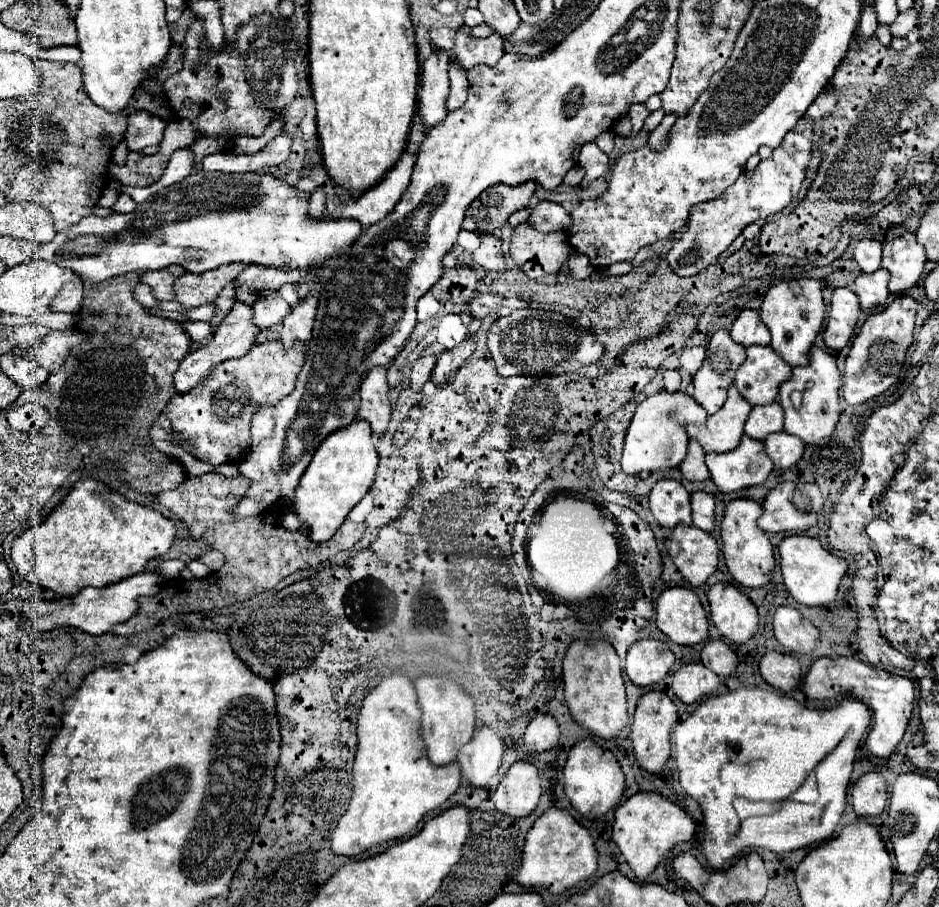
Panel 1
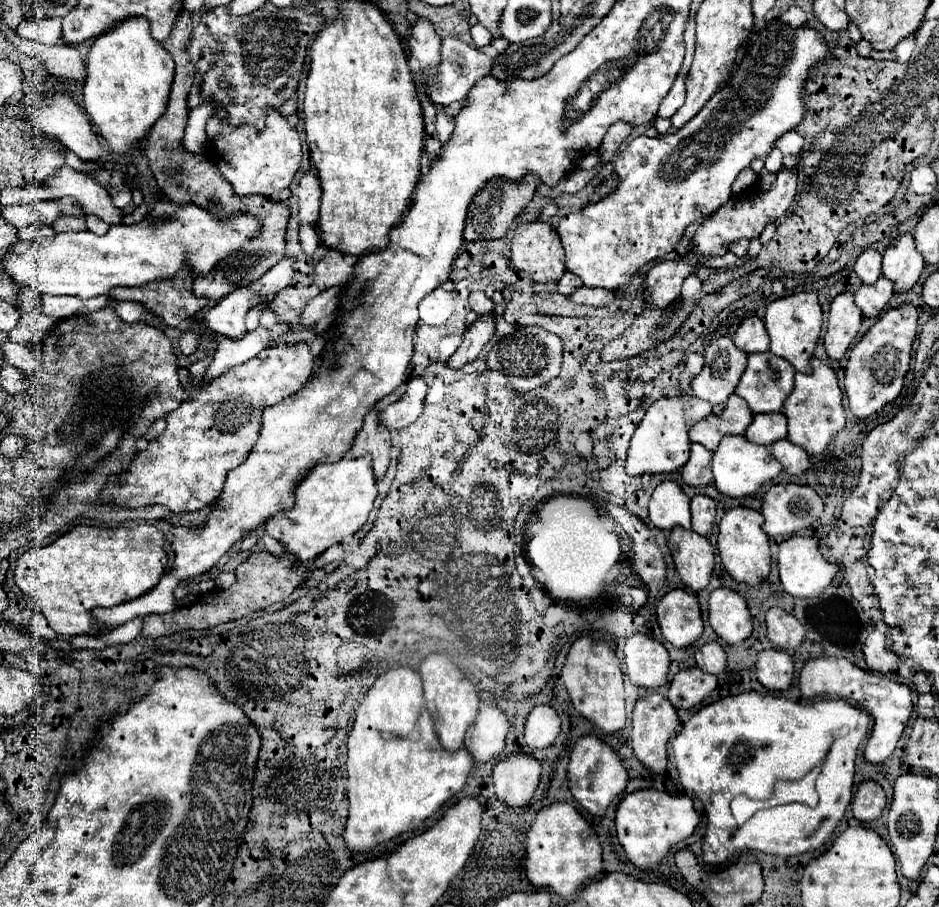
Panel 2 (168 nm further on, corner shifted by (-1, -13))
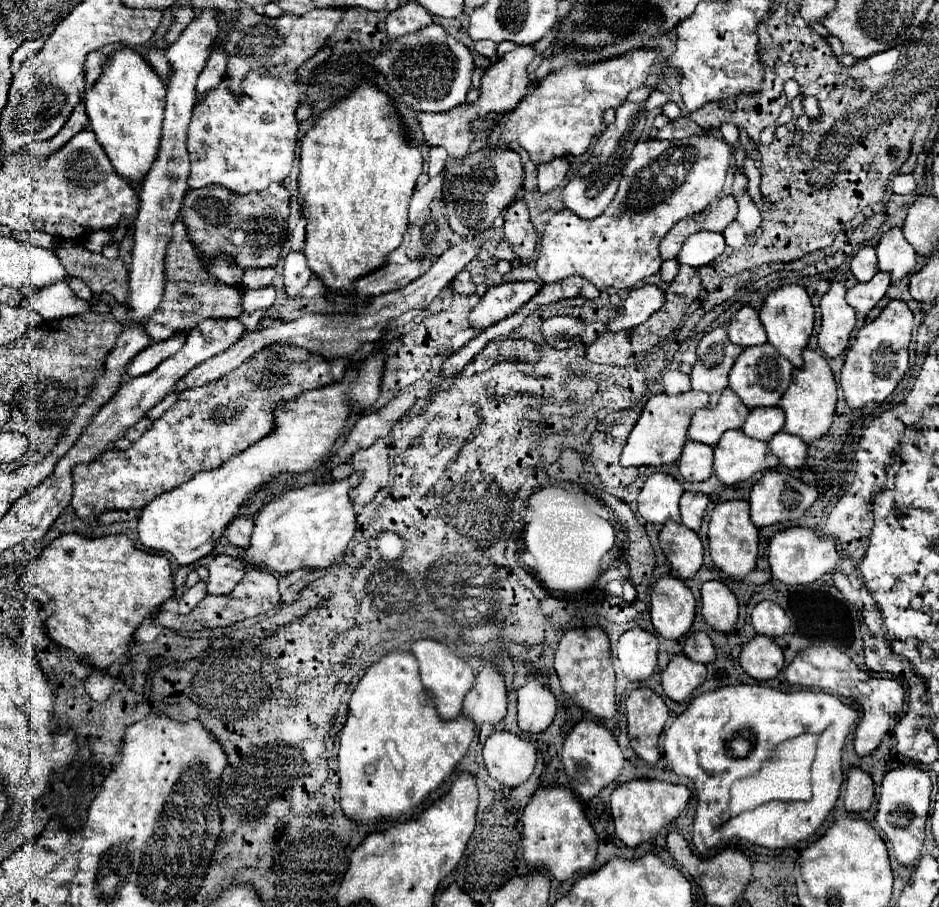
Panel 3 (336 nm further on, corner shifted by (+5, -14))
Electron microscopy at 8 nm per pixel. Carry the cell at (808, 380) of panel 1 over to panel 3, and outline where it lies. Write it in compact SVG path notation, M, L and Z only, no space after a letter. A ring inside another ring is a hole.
M806 348L802 356L804 356L804 366L794 368L792 382L780 400L780 408L786 412L784 430L788 434L800 436L806 444L812 444L822 434L826 434L832 424L834 406L836 406L836 380L828 362L820 352Z

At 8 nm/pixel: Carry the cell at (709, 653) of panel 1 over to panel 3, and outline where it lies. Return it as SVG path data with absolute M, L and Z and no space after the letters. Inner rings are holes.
M692 632L684 642L684 654L702 664L710 664L716 658L716 648L706 632Z

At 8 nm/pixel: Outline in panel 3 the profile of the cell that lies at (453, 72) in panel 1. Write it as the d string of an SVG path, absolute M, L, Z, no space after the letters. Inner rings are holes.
M432 148L430 150L430 156L428 156L428 176L436 176L442 172L444 168L444 162L446 162L446 150L444 148Z

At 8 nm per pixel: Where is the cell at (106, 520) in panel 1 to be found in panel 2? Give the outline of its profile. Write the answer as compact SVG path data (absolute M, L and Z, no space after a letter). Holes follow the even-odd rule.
M76 525L68 533L60 535L54 543L38 549L30 549L22 553L14 567L14 581L16 585L28 595L42 613L48 619L48 625L62 637L72 635L96 635L90 631L92 619L86 617L94 607L112 607L122 601L130 601L152 589L160 575L164 573L164 567L168 563L166 553L166 537L160 529L158 537L148 537L150 527L138 525L138 527L94 527L94 525Z

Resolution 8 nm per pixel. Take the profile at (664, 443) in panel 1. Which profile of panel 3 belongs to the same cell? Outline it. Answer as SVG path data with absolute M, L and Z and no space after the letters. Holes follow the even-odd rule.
M684 392L684 394L658 394L652 396L642 414L640 420L636 422L634 430L628 436L628 442L622 450L620 464L622 466L664 466L664 464L674 464L684 448L684 442L688 440L688 426L690 418L696 410L708 406L708 394L706 392Z

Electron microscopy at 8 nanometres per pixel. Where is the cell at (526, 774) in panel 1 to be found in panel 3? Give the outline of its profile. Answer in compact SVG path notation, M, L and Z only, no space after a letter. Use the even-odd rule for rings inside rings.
M494 730L484 744L484 764L488 774L504 784L518 786L526 782L536 764L532 740L506 730Z

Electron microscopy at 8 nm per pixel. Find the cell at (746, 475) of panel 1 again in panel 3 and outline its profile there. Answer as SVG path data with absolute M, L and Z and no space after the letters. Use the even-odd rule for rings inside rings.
M742 430L724 432L720 442L716 444L716 450L714 450L714 472L726 486L734 486L738 482L750 480L754 474L772 470L776 466L778 466L778 458L770 452L768 444L762 440L754 440L754 438L746 436Z

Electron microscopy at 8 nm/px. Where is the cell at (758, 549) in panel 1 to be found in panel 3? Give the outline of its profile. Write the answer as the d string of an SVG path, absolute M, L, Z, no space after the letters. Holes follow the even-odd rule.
M744 500L722 502L712 510L708 524L708 550L714 564L734 578L748 576L756 566L758 556L758 530L750 520L750 504Z

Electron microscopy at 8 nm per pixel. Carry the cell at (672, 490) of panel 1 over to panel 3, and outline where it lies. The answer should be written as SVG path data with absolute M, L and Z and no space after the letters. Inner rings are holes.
M652 474L638 494L640 516L652 524L664 524L666 520L680 522L678 502L682 492L682 484L674 480L670 474Z

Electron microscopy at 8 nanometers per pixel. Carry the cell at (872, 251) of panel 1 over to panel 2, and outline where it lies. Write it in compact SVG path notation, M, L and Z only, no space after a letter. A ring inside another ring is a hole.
M866 249L854 265L856 275L866 283L872 285L878 281L878 277L882 275L882 255L876 249Z

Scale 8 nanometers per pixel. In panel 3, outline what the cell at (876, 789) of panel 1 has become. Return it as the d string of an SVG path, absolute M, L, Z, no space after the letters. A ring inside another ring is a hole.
M854 766L846 774L846 794L844 794L844 806L850 814L862 814L866 812L874 802L874 784L870 774L866 774L862 768Z

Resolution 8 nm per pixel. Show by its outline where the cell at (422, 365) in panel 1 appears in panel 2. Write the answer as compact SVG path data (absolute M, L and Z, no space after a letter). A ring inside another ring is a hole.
M422 377L412 379L408 383L408 389L402 395L402 399L398 399L396 403L392 403L384 409L382 423L390 429L402 429L402 427L410 425L412 421L416 421L422 413L426 391L428 391L428 385Z

